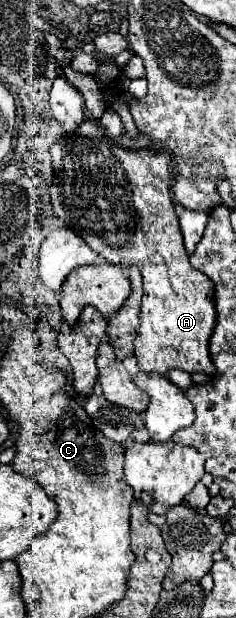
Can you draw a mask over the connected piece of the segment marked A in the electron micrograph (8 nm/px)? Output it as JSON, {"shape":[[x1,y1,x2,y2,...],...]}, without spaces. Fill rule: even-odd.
{"shape":[[83,121,81,127,75,133,67,135,63,143,55,143,51,147,51,157,55,169,55,179,51,185,55,213,77,233,81,233,89,247,105,257,111,265,137,265,143,273,145,295,141,305,141,323,135,339,139,369,147,375,167,375,173,369,181,369,191,375,215,377,215,365,209,355,209,339,217,319,213,283,207,275,189,265,189,255,183,247,179,221,173,211,171,157,167,157,165,151,127,151,123,147,117,147,113,139,105,135,99,125,95,125,95,121]]}

